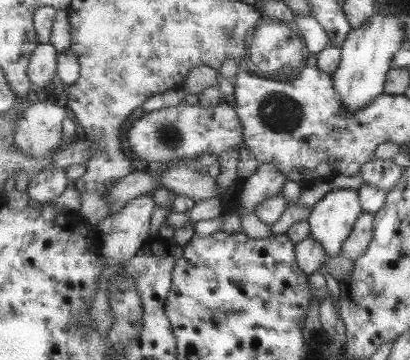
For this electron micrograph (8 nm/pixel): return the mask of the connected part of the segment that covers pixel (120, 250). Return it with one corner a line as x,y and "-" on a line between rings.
143,195
98,226
100,253
124,265
150,240
151,215
157,203

